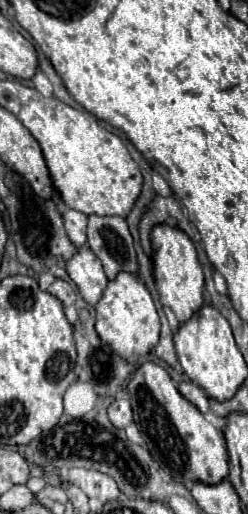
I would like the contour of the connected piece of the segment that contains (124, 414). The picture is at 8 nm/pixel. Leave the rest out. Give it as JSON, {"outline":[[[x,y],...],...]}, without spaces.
{"outline":[[[124,397],[124,399],[116,399],[110,407],[108,407],[108,417],[112,421],[114,427],[118,429],[124,429],[132,423],[132,407],[130,407],[130,401]]]}

